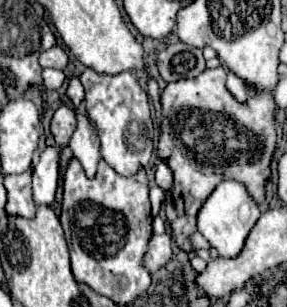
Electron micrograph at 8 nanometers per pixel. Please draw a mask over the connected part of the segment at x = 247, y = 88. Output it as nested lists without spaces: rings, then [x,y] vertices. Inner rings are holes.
[[[235,73],[227,75],[227,89],[235,95],[237,101],[249,101],[257,93],[257,89],[253,85],[249,85],[247,81],[243,81]]]

